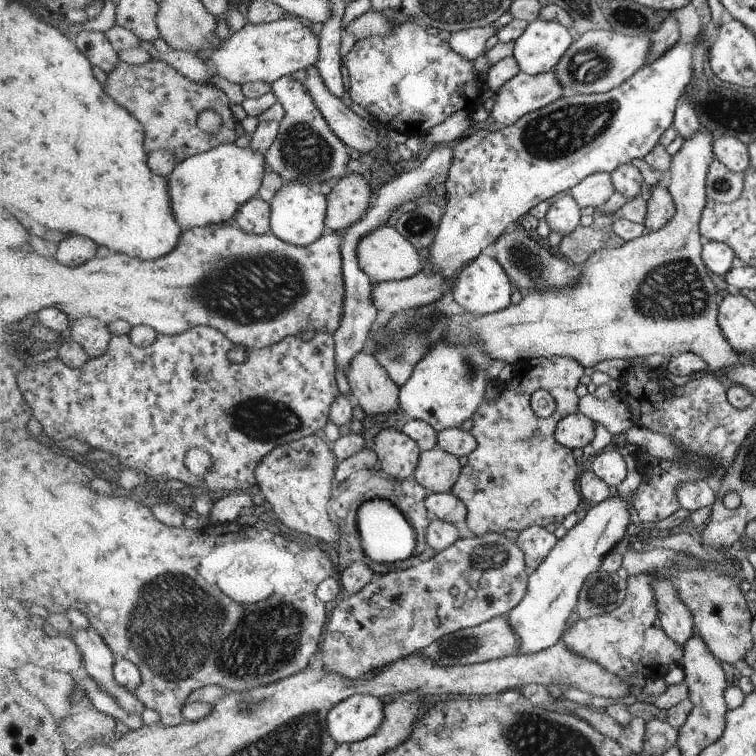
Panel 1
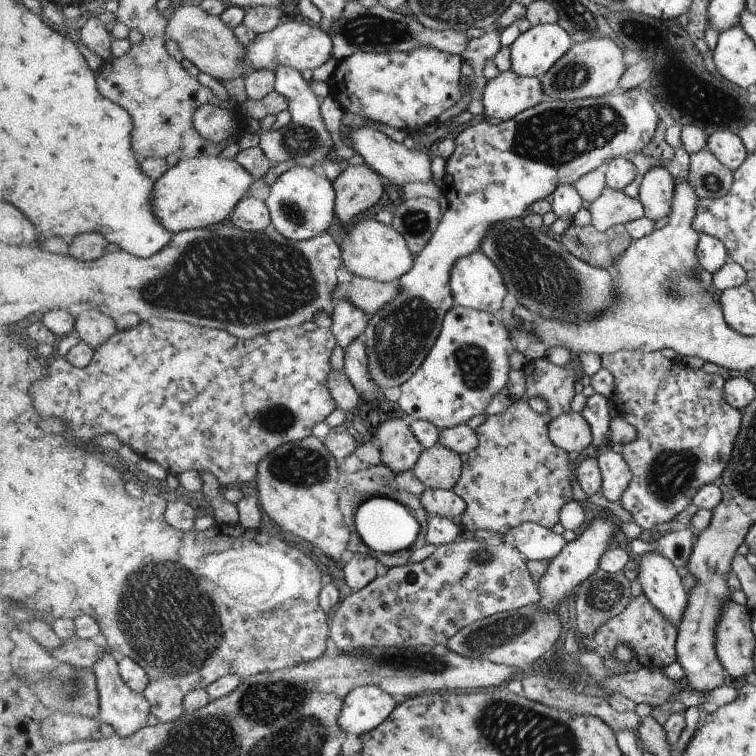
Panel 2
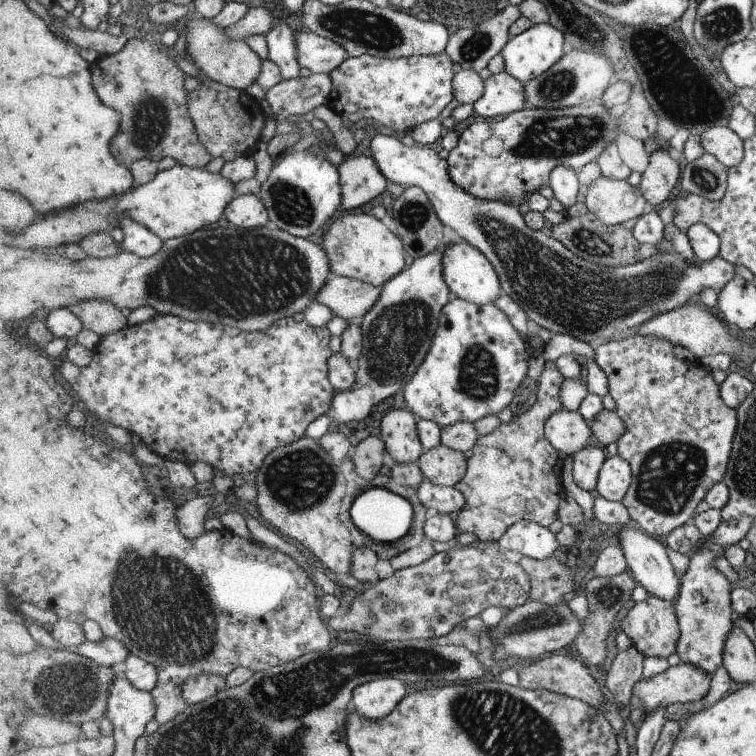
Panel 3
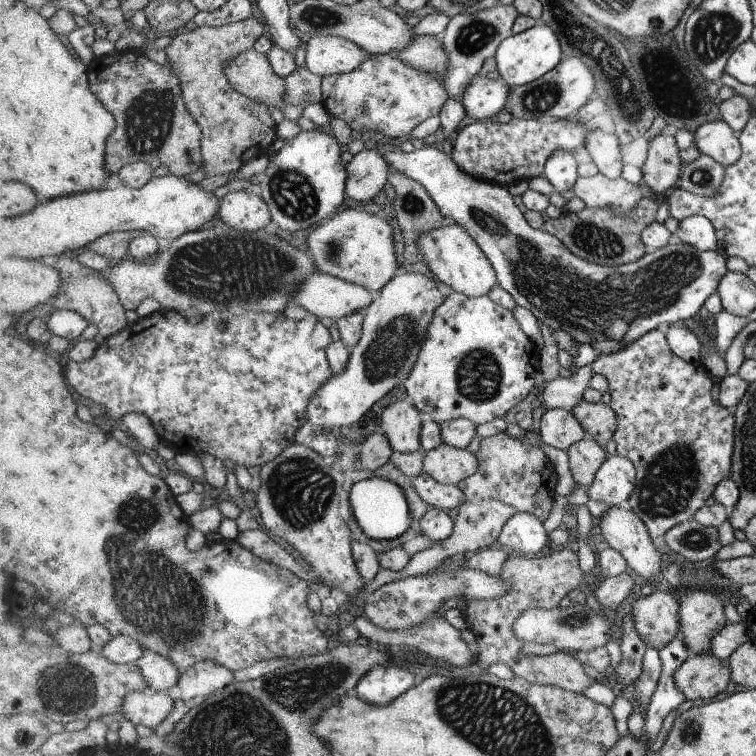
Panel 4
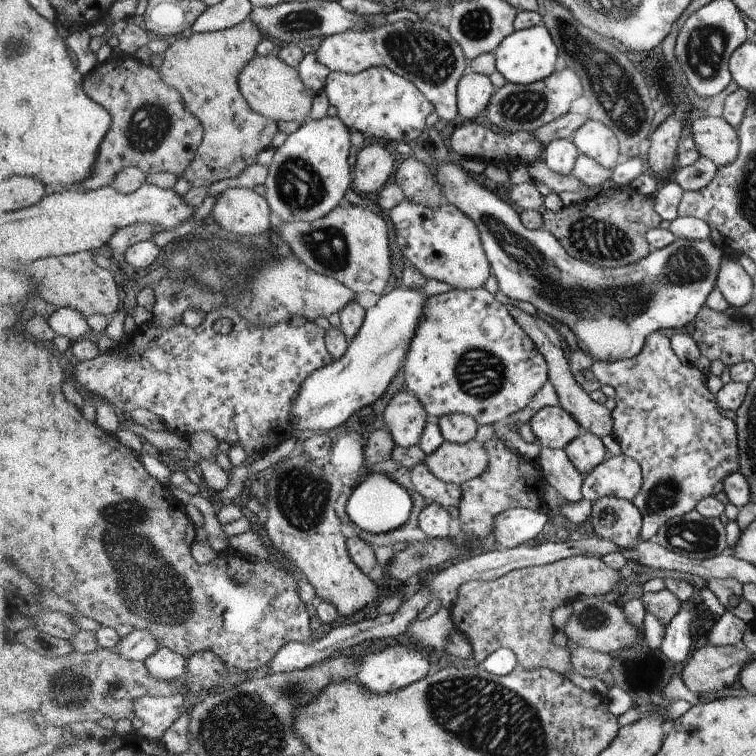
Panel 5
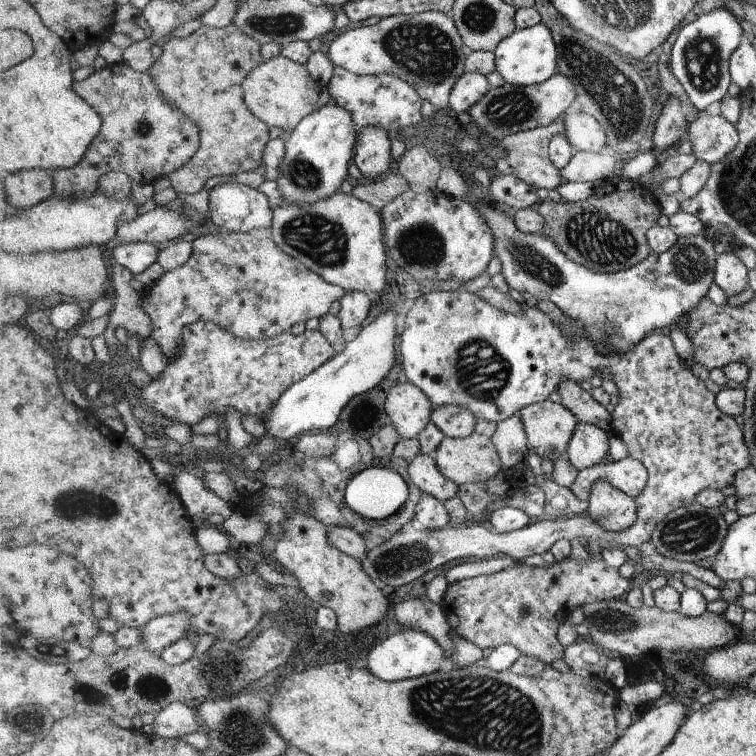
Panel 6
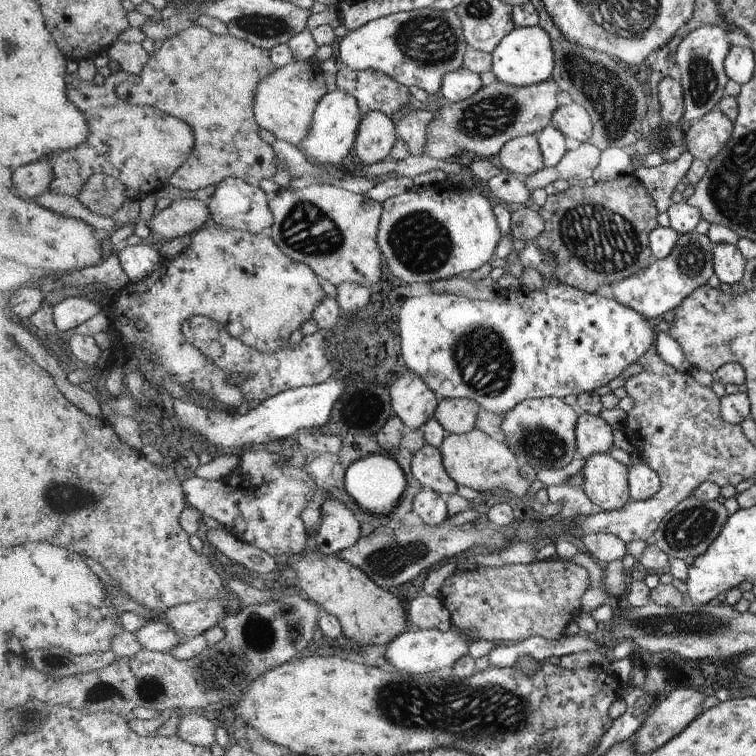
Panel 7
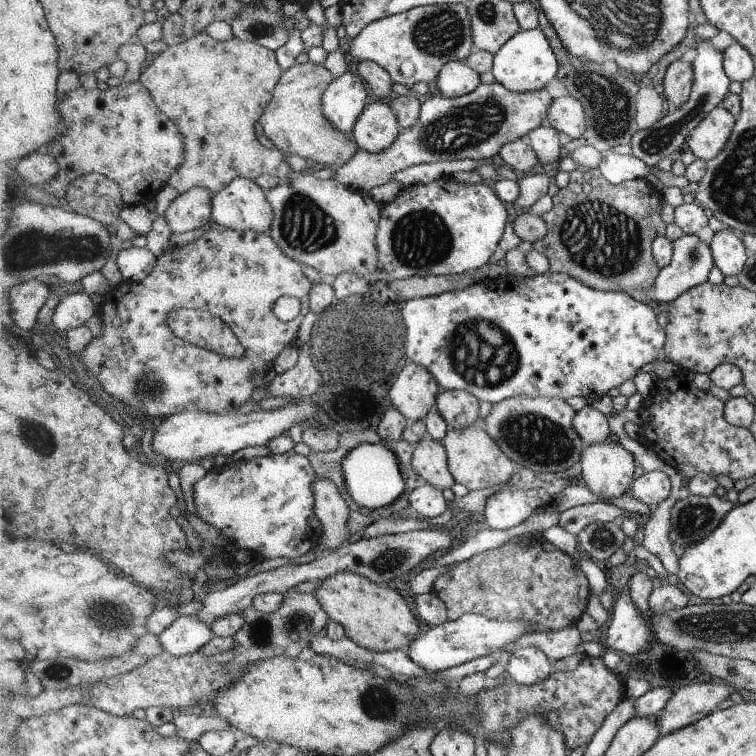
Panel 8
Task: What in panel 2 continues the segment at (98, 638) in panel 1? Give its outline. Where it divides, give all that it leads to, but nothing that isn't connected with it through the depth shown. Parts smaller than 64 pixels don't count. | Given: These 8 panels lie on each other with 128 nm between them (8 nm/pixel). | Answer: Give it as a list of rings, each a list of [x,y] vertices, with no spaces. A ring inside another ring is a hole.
[[[113,652],[107,654],[95,666],[97,677],[99,678],[99,689],[101,690],[100,718],[103,722],[111,724],[116,730],[116,734],[122,738],[132,738],[137,732],[148,726],[148,716],[153,714],[153,706],[145,693],[135,691],[121,673],[120,657]]]

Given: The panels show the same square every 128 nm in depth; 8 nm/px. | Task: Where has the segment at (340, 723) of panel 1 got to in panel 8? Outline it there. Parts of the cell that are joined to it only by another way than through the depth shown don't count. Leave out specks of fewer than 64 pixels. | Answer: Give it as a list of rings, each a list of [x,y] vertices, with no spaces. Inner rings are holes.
[[[466,613],[456,620],[447,620],[428,632],[423,632],[406,648],[406,652],[424,670],[443,671],[483,656],[499,654],[507,645],[511,645],[526,633],[532,632],[535,632],[534,626],[522,619],[499,621],[478,613]]]

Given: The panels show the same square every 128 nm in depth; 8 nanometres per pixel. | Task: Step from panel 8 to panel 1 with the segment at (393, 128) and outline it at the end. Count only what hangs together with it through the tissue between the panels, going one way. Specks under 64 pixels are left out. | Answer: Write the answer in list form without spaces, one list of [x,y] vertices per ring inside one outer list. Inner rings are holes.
[[[359,173],[347,174],[336,182],[327,195],[328,216],[325,218],[325,226],[329,232],[346,231],[368,212],[372,204],[372,188],[366,177]]]

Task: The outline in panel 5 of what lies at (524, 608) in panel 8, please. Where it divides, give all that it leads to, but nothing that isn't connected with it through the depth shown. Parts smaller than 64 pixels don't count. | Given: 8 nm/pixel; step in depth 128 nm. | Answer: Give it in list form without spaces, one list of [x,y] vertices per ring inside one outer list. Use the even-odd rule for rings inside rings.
[[[574,554],[549,565],[514,569],[493,581],[465,582],[458,588],[449,611],[455,628],[465,635],[472,645],[471,663],[482,664],[483,660],[496,649],[507,648],[514,651],[518,664],[526,670],[549,668],[564,675],[573,671],[571,652],[567,647],[557,646],[552,642],[554,638],[552,610],[562,604],[572,604],[574,600],[580,599],[580,596],[603,597],[618,586],[620,578],[620,571],[614,570],[601,557]]]

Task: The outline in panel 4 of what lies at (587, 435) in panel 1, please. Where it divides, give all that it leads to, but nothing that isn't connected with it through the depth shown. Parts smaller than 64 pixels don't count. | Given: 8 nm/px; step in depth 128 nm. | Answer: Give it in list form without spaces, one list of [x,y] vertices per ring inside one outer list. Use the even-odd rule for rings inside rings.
[[[548,409],[540,420],[541,442],[555,449],[566,451],[586,437],[583,426],[568,409]]]

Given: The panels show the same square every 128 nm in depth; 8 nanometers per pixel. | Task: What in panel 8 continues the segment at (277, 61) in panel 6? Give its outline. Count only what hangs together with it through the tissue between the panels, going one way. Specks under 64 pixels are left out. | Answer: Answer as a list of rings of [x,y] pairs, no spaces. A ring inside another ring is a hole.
[[[311,61],[304,64],[296,63],[281,74],[281,80],[277,82],[277,86],[273,90],[273,100],[266,106],[265,112],[262,113],[260,118],[263,134],[272,140],[276,150],[298,154],[304,160],[312,160],[315,167],[330,167],[334,169],[339,169],[358,152],[357,143],[350,140],[352,134],[348,136],[346,133],[339,132],[333,123],[325,117],[324,94],[333,79],[332,73],[326,66],[322,63],[312,63]]]

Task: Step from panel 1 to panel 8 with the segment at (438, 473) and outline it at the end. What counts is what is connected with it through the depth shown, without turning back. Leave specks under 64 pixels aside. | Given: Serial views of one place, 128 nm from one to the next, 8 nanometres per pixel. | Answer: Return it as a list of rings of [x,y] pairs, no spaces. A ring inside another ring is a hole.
[[[482,420],[463,429],[449,428],[447,435],[442,440],[447,452],[447,465],[456,483],[463,484],[471,490],[482,490],[496,484],[504,484],[511,479],[518,470],[514,462],[496,443],[496,440],[483,429]]]

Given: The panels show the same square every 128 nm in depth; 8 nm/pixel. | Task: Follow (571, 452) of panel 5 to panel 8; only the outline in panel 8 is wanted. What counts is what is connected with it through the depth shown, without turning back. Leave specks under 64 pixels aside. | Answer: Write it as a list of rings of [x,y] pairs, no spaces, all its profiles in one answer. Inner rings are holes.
[[[591,402],[578,411],[573,421],[573,427],[578,434],[581,434],[582,442],[586,446],[604,442],[609,439],[611,432],[608,427],[608,417],[596,410]]]

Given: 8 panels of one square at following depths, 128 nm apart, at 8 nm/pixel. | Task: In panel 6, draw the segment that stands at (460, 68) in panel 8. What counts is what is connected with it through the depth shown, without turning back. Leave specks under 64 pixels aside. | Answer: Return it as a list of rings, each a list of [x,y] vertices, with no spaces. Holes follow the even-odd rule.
[[[465,71],[452,89],[449,106],[457,113],[468,112],[472,105],[478,104],[481,98],[489,92],[490,87],[486,75]]]

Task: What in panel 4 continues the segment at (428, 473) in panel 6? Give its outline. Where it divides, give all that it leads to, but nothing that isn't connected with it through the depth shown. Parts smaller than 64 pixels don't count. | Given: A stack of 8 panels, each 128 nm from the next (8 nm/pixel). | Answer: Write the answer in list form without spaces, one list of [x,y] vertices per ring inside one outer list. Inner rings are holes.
[[[424,472],[413,478],[413,485],[418,496],[430,508],[436,507],[449,511],[460,506],[465,499],[465,494],[458,488],[458,485],[440,484]]]

